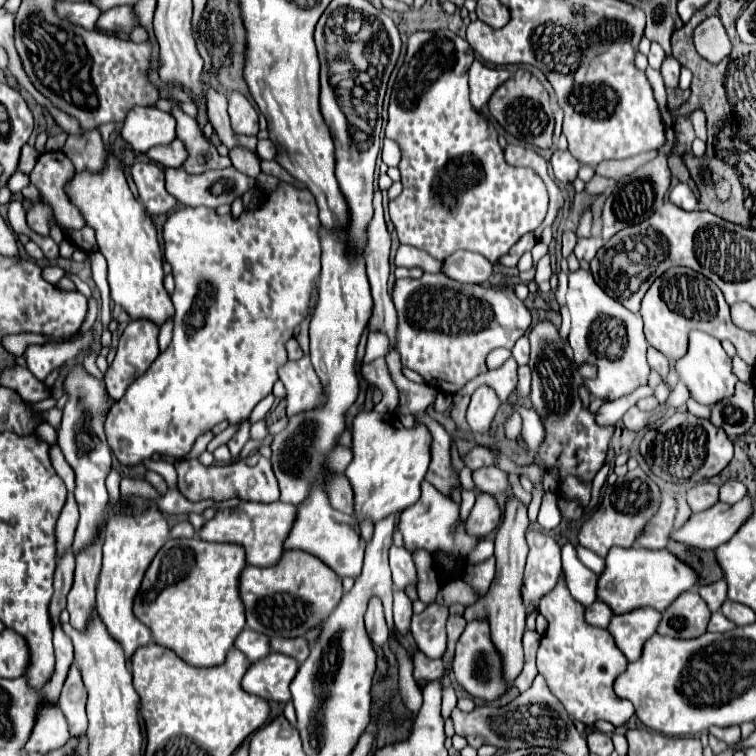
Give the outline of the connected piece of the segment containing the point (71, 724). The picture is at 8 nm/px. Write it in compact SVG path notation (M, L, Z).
M72 664L68 678L64 682L62 688L62 696L60 696L60 708L66 716L68 728L72 736L84 736L88 730L88 720L86 720L86 688L82 684L82 676L76 664Z

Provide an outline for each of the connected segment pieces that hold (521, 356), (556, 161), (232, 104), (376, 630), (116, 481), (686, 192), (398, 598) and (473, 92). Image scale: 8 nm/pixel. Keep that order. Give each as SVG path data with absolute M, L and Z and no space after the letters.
M528 336L518 338L518 342L516 342L516 344L514 344L514 348L512 348L512 356L514 356L514 360L518 362L518 366L524 366L524 364L528 362L528 352L530 352Z
M554 150L552 158L550 158L550 164L552 164L554 176L556 176L560 182L572 184L572 182L578 178L580 164L578 164L578 160L572 158L572 154L568 154L568 150Z
M240 92L228 94L228 114L232 120L232 130L236 134L246 134L246 136L258 134L258 112L244 94Z
M372 598L370 604L368 604L366 630L368 630L368 636L370 636L374 646L382 648L388 642L388 628L386 628L386 620L384 620L380 598Z
M114 468L110 470L110 474L106 478L106 488L110 494L110 504L116 504L120 498L120 474Z
M682 182L670 190L670 202L682 210L696 210L696 204L698 204L698 200L694 198L688 184L682 184Z
M404 590L394 592L394 624L398 634L406 636L410 632L410 618L412 618L412 602L404 594Z
M474 60L474 64L470 66L470 102L476 110L482 110L490 96L494 94L494 90L504 84L510 78L508 70L502 68L490 68L486 64L482 64L480 60Z

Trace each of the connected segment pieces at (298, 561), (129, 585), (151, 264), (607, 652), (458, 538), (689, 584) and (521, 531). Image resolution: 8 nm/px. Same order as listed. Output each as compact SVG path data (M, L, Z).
M286 550L276 566L248 566L240 578L240 596L246 606L246 626L270 638L306 636L306 632L312 632L328 620L344 594L340 576L330 572L322 560L302 550Z
M150 508L148 512L140 516L128 516L124 512L114 512L112 520L108 522L106 534L104 534L104 546L102 546L104 558L102 558L102 572L100 572L98 590L96 590L98 616L104 622L108 634L124 648L126 664L130 662L136 648L152 642L150 628L142 626L142 622L136 620L132 612L132 604L142 584L142 576L146 574L146 568L150 566L150 560L164 546L166 538L168 538L168 524L156 508Z
M123 121L118 123L107 123L97 127L100 130L102 140L106 149L106 172L102 172L102 176L90 176L90 172L76 172L72 180L66 182L66 194L70 198L70 202L82 212L86 226L94 228L96 232L96 240L98 240L98 250L104 254L106 262L108 262L108 284L110 284L110 296L116 304L124 306L124 310L132 316L132 318L148 318L154 324L162 326L162 322L166 318L170 318L174 314L170 296L164 290L164 272L162 272L162 250L158 244L158 234L156 234L156 224L152 220L152 216L144 210L144 206L138 202L138 198L132 194L126 176L122 172L122 168L118 168L118 164L122 164L122 160L118 156L114 156L110 152L109 138L113 132L120 133L123 127Z
M562 574L558 584L540 598L540 614L548 620L548 630L538 648L538 672L546 676L552 694L564 704L568 714L582 724L592 726L602 718L614 726L624 726L634 714L634 706L616 696L614 680L626 670L628 660L618 652L608 630L586 624L584 612L586 608L570 596Z
M428 482L422 484L422 496L420 496L420 500L416 504L412 504L410 508L402 510L402 514L398 518L398 530L402 532L402 536L404 536L404 548L410 554L414 550L422 548L422 550L428 550L432 556L438 554L438 552L444 552L446 558L452 560L452 566L446 566L446 564L436 562L436 572L438 572L440 584L448 584L450 580L462 576L464 568L470 564L468 562L468 556L470 556L470 552L478 544L478 538L476 536L470 536L466 532L464 522L460 520L460 516L458 516L458 504L452 498L442 496Z
M612 548L606 556L606 570L598 578L598 600L606 602L614 614L624 614L634 608L652 606L664 612L680 592L692 590L698 584L698 574L670 550L646 548Z
M512 496L506 504L504 518L502 518L502 522L498 526L498 534L496 534L496 550L494 550L496 576L492 580L492 586L476 604L472 604L464 610L464 618L468 622L470 620L488 620L492 644L498 648L498 654L502 656L504 682L510 686L518 678L518 672L522 672L522 664L524 664L522 634L526 628L524 626L526 608L524 608L522 598L520 598L520 586L522 586L522 572L524 572L524 564L526 564L526 554L528 554L528 546L524 540L528 522L530 520L526 516L526 508Z

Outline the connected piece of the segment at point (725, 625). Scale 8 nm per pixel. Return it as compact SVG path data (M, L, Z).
M722 612L712 614L710 624L708 624L708 632L728 632L732 628L736 628L736 624L730 622L726 616L722 616Z

